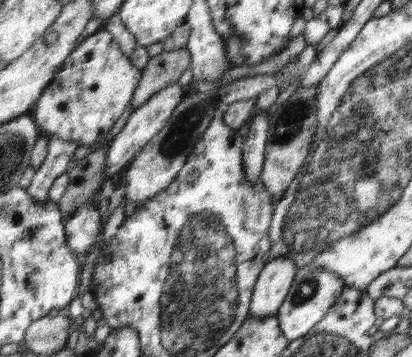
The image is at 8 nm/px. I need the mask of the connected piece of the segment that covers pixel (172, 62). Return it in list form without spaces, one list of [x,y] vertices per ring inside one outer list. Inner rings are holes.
[[[186,48],[162,52],[151,58],[147,67],[142,70],[142,78],[134,91],[130,109],[137,109],[164,87],[177,84],[181,74],[190,67],[190,62],[190,54]]]

